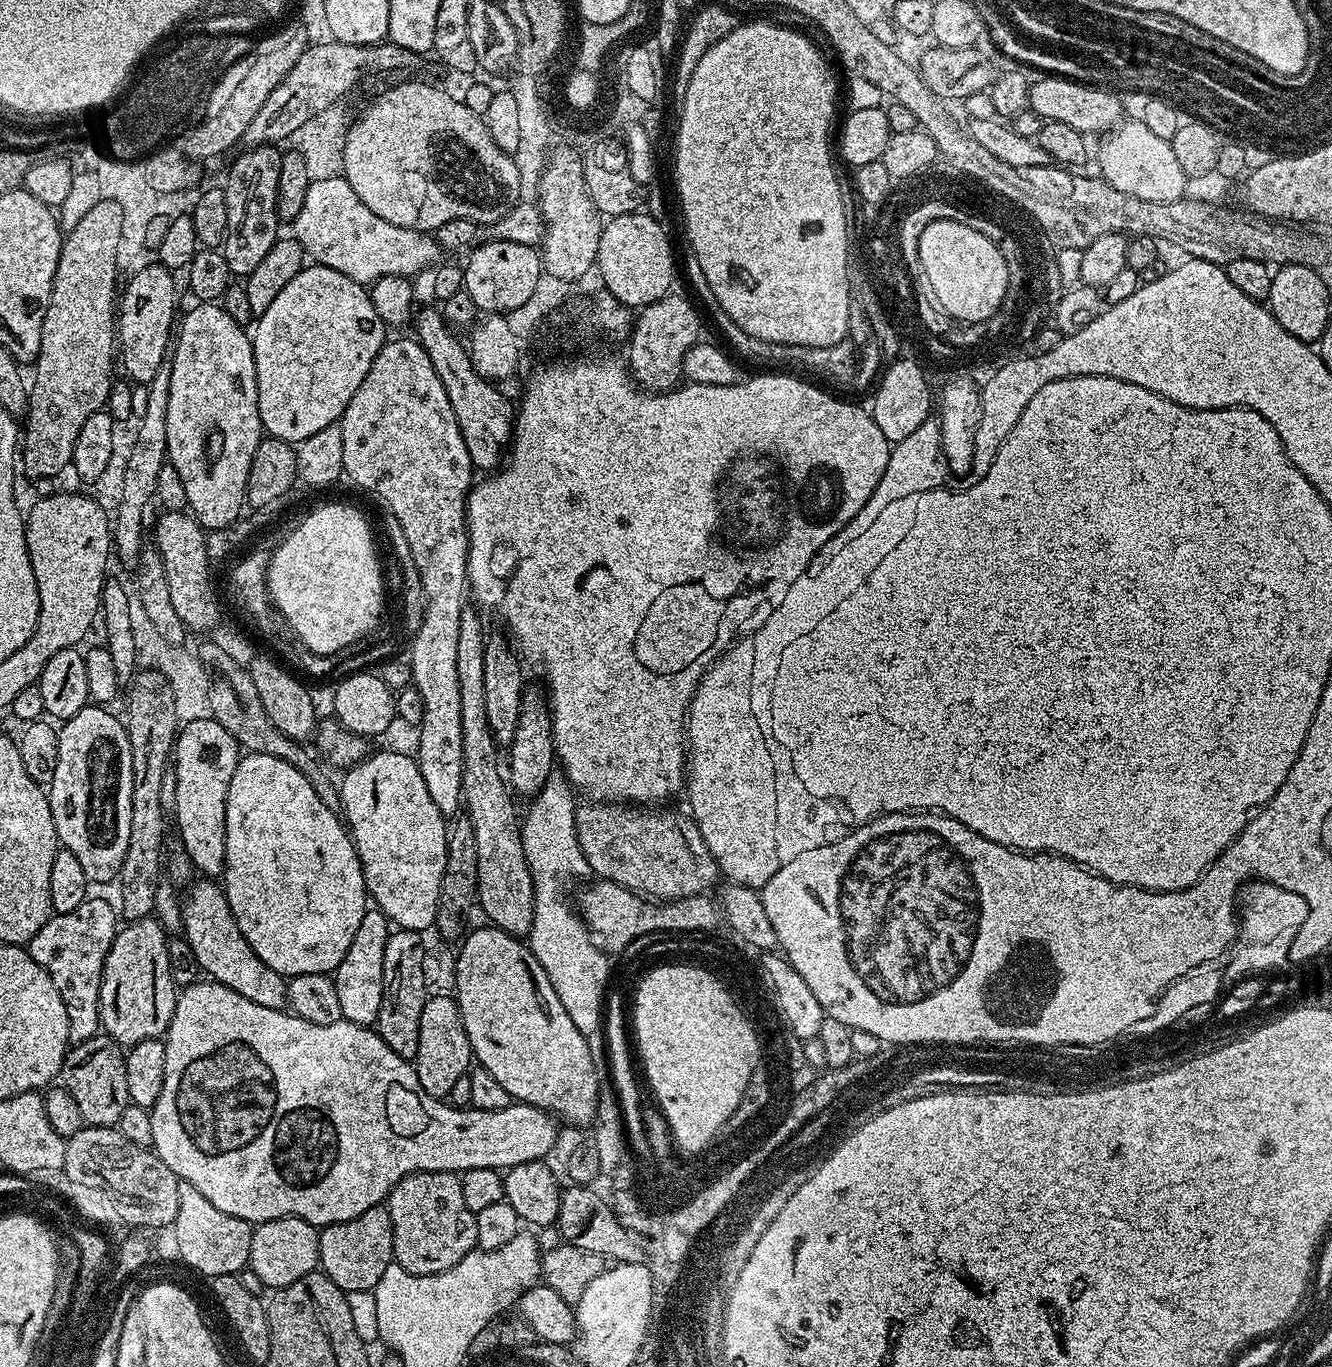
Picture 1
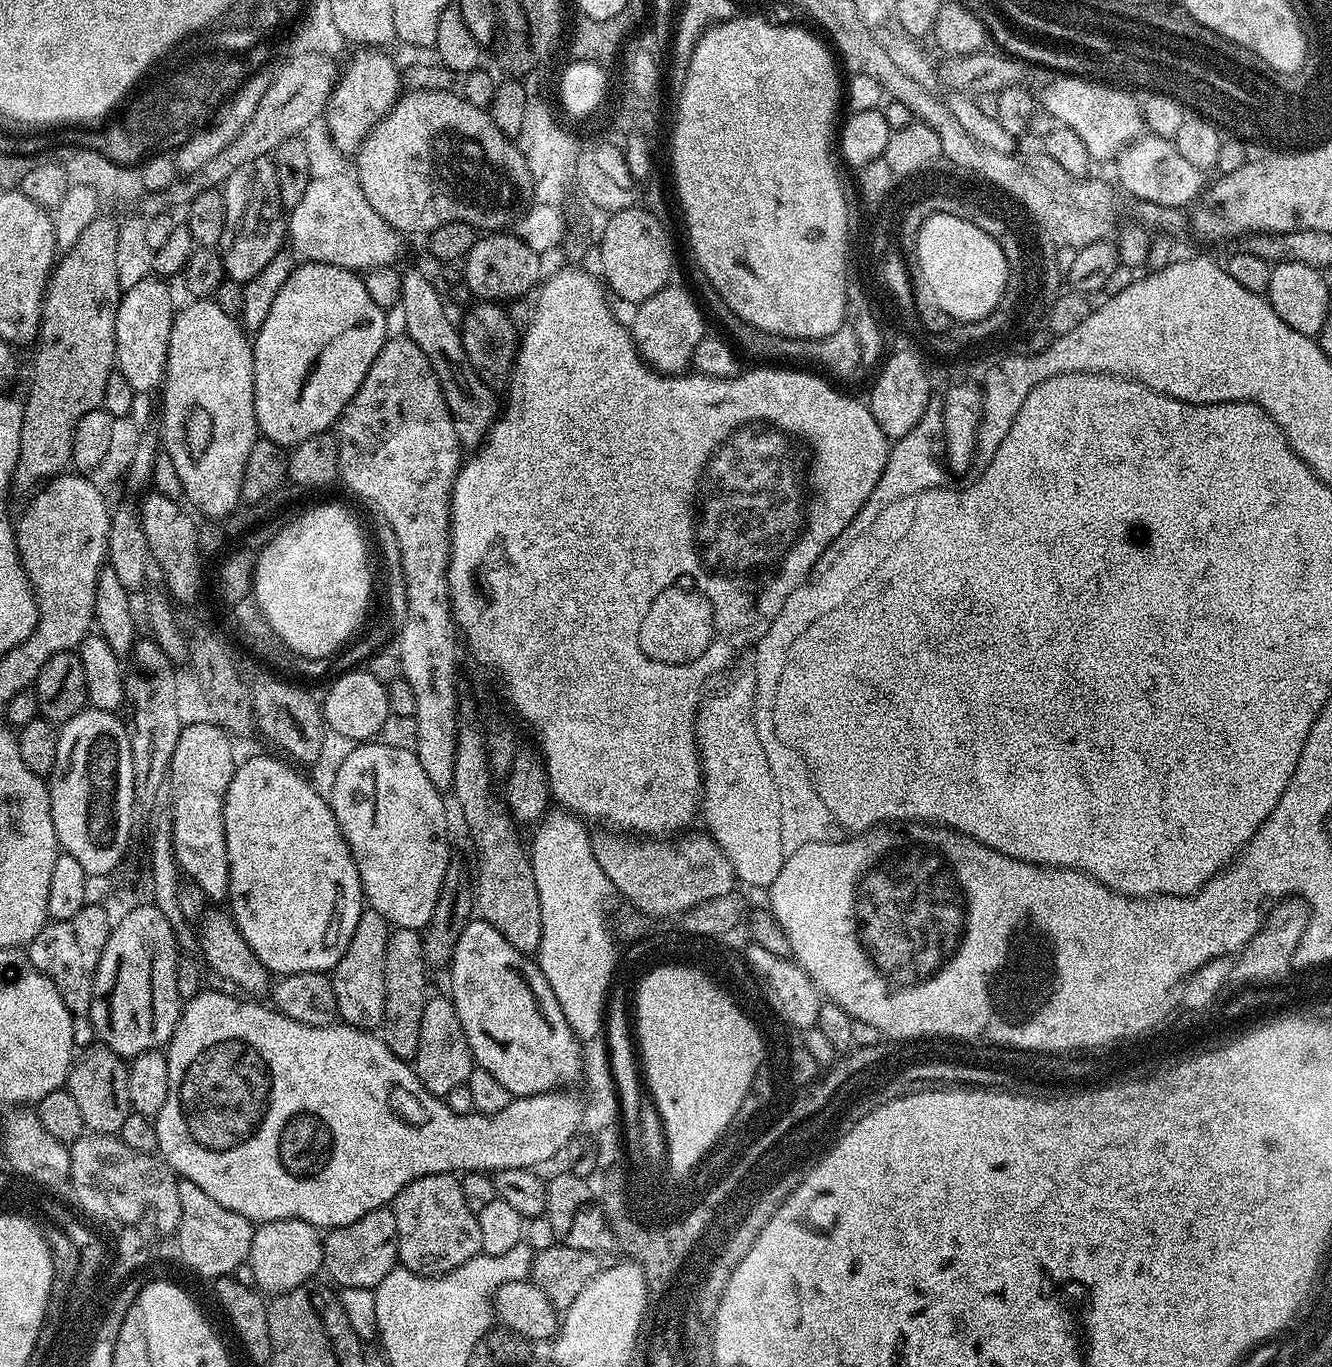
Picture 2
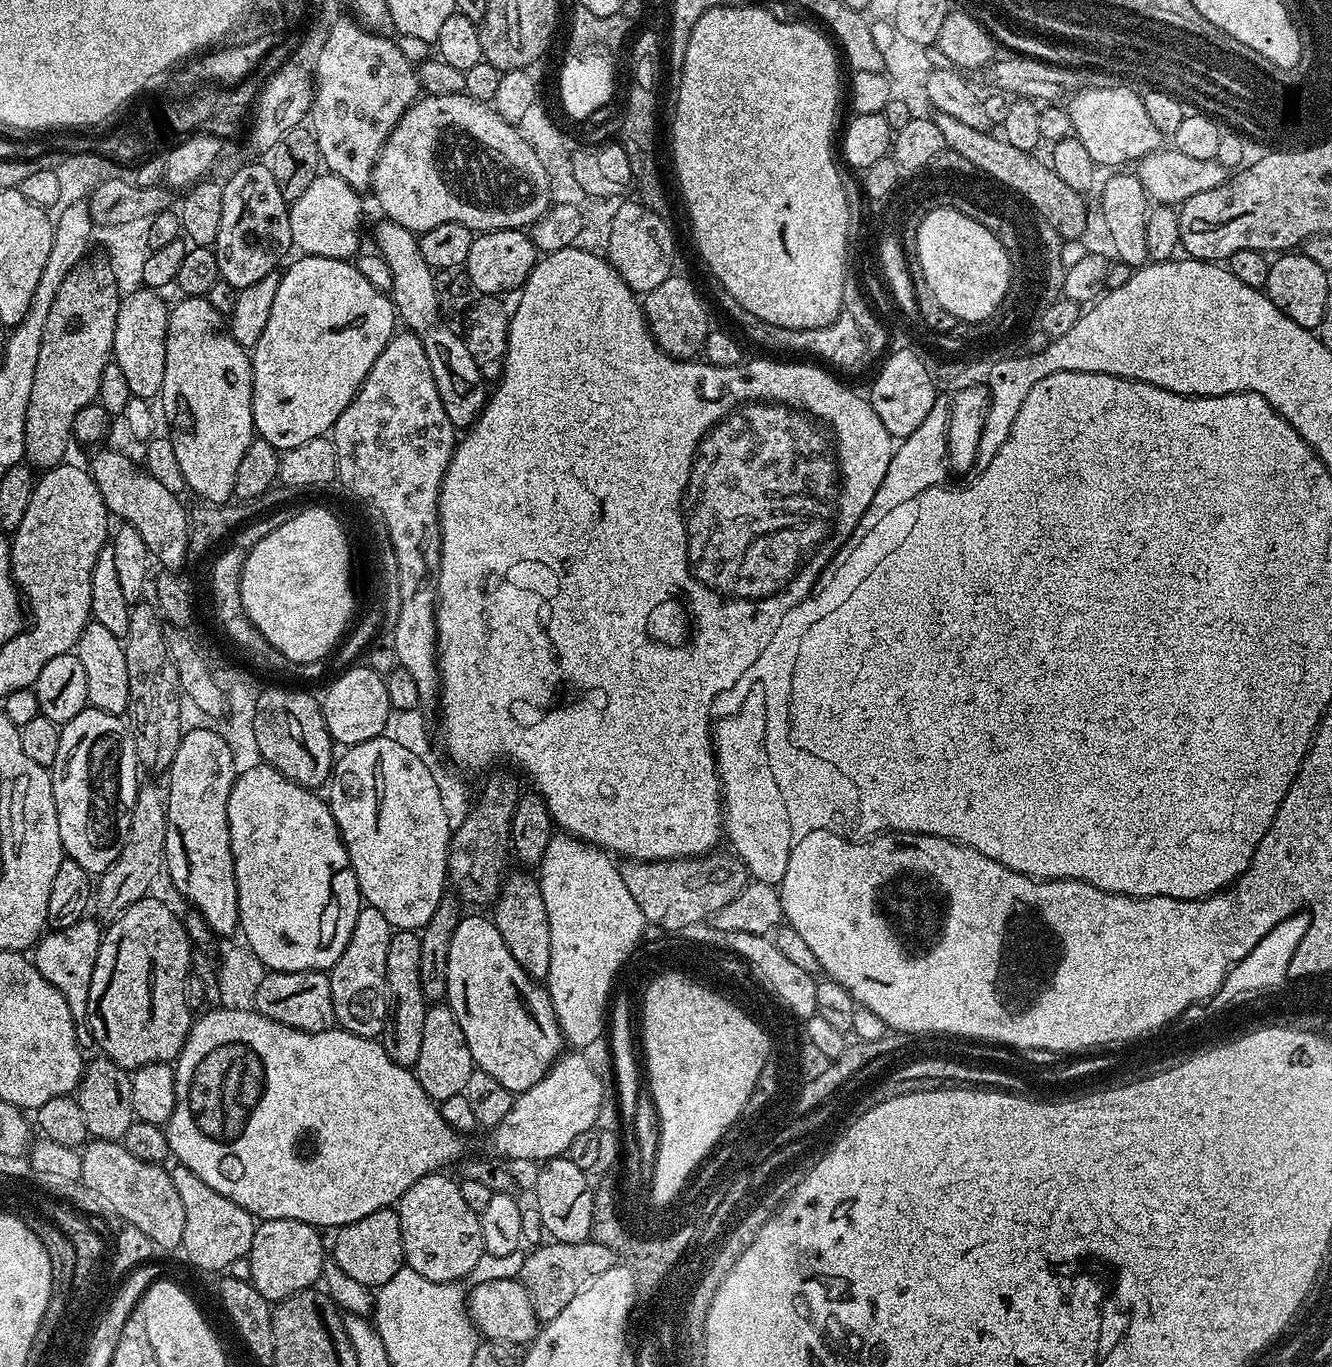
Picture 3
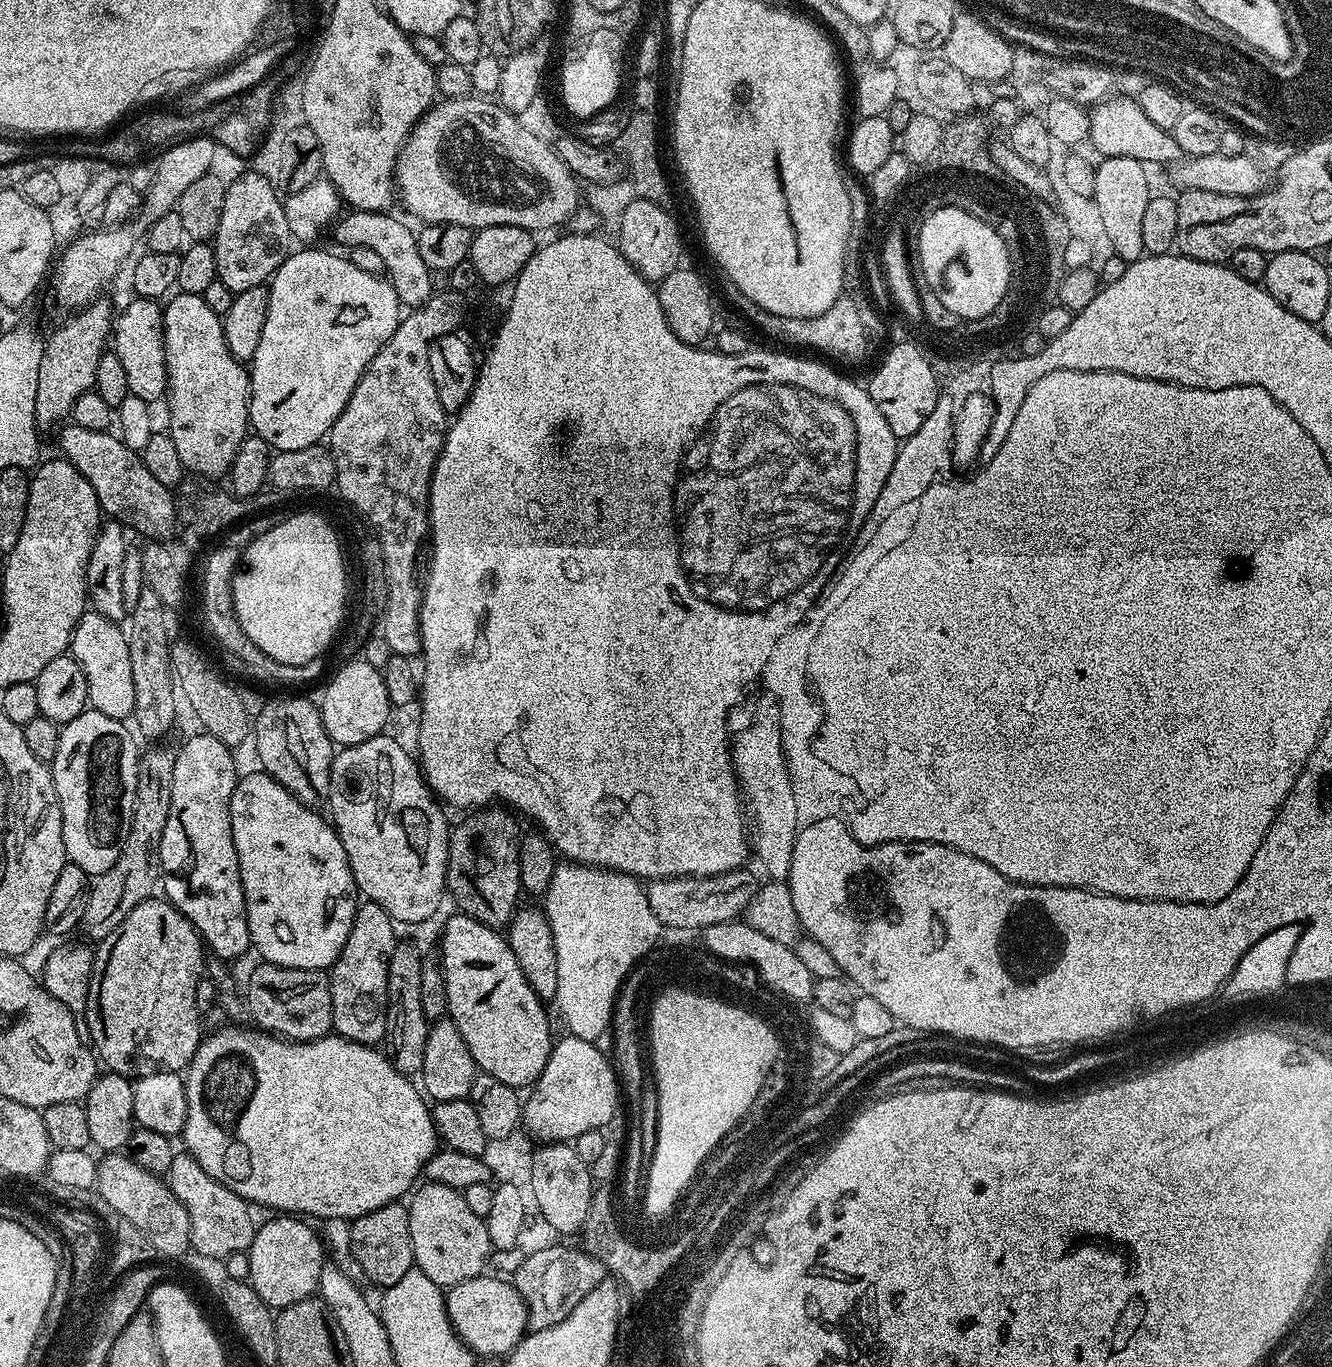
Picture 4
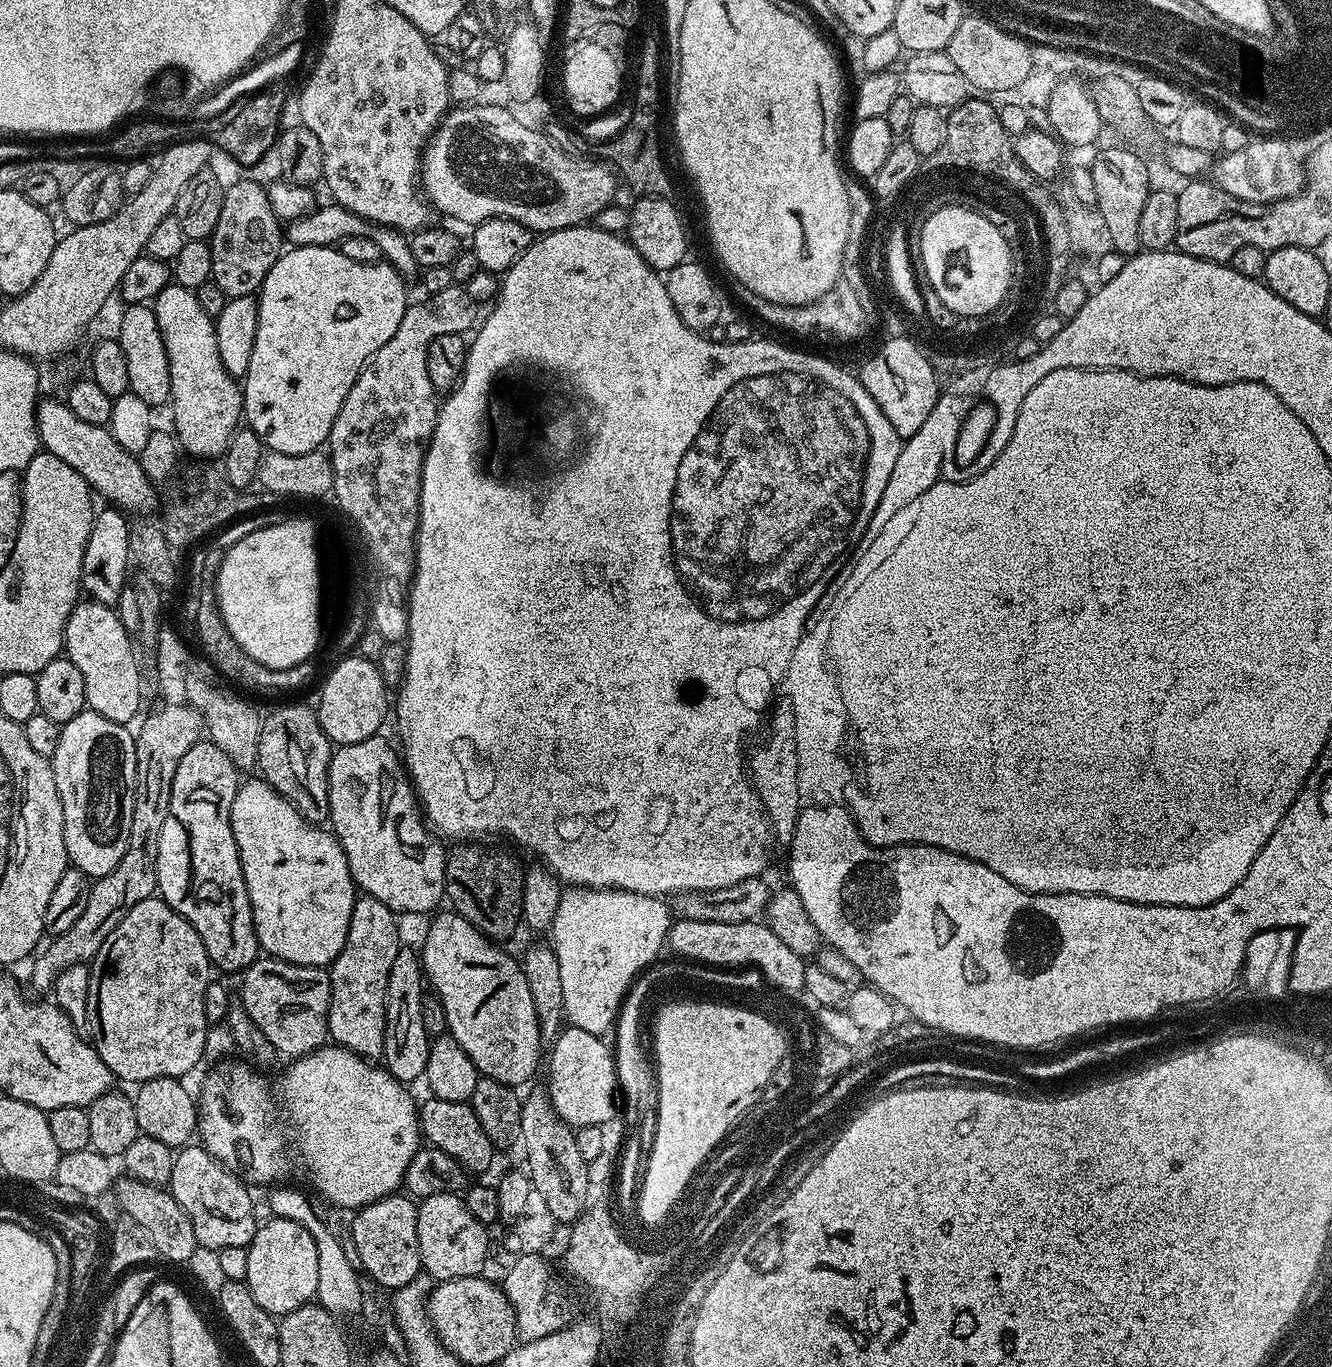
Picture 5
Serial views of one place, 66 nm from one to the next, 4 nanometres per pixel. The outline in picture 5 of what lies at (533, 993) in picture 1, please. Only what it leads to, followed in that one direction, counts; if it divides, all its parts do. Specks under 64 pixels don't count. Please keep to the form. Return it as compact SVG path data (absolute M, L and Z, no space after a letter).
M445 910L441 916L433 915L432 921L428 924L428 933L424 936L424 949L419 949L418 955L420 957L421 965L424 969L424 975L426 977L427 983L430 985L432 983L431 991L435 993L444 1007L446 1014L446 1022L448 1023L447 1031L454 1037L458 1042L458 1046L462 1046L462 1050L466 1050L468 1057L474 1062L477 1073L480 1076L489 1076L494 1078L498 1082L503 1084L511 1084L513 1086L521 1086L532 1075L536 1072L536 1067L541 1067L542 1064L542 1054L540 1058L540 1047L542 1047L542 1041L540 1038L540 1027L538 1026L538 1014L534 1014L534 998L530 998L530 986L526 986L526 978L524 977L524 970L519 959L516 960L512 956L507 956L503 952L501 945L499 943L493 942L488 939L488 937L483 936L479 930L474 926L470 926L470 922L466 922L466 918L459 916L457 912L451 910Z

